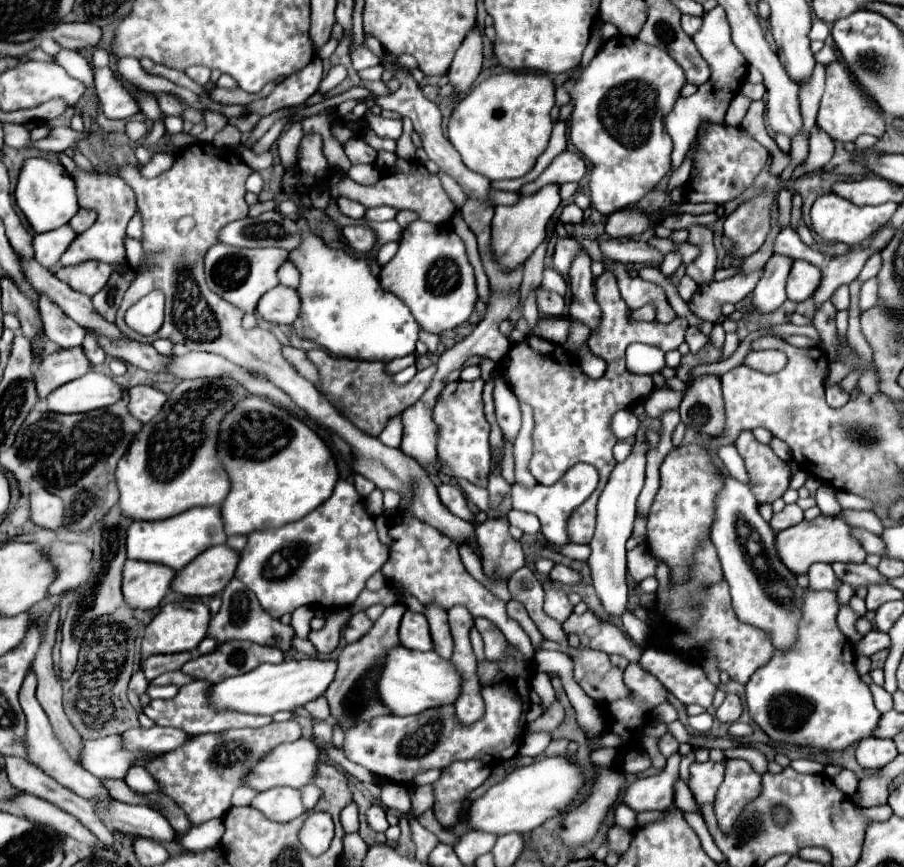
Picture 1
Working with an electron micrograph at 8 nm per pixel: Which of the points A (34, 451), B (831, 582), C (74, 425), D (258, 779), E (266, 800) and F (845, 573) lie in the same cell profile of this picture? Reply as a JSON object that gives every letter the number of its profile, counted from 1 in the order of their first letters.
{"A":1,"B":2,"C":1,"D":3,"E":4,"F":5}

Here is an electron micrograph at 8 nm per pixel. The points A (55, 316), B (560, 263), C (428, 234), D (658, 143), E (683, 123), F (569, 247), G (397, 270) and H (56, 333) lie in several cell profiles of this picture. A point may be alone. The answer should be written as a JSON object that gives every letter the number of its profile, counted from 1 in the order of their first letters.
{"A":1,"B":2,"C":3,"D":4,"E":5,"F":2,"G":3,"H":1}

